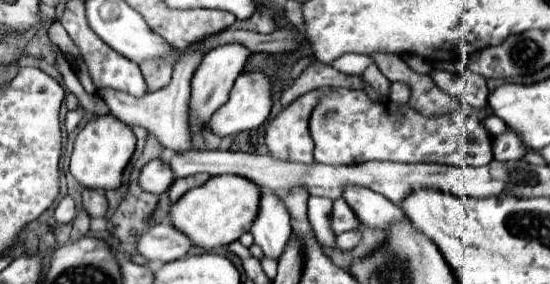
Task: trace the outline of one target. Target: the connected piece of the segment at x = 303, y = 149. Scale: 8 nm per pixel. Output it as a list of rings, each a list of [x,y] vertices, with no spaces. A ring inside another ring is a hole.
[[[309,91],[287,105],[265,129],[265,143],[273,157],[313,163],[313,139],[309,133],[309,117],[313,107],[323,99],[323,91]]]

